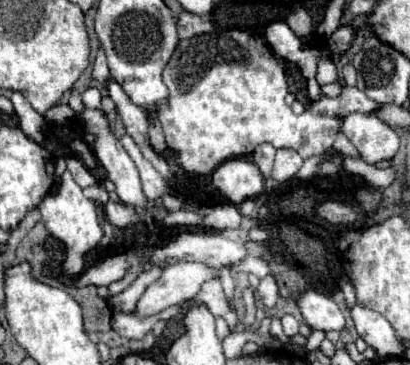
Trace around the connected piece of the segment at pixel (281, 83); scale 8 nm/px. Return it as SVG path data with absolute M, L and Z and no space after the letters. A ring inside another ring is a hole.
M241 29L215 31L215 33L205 33L205 35L179 41L171 61L167 63L163 71L163 81L169 87L171 95L169 95L169 103L159 107L157 119L163 125L169 147L175 153L179 153L177 157L179 165L187 173L195 173L195 175L211 173L225 159L249 155L261 143L271 143L277 149L281 147L295 149L303 159L325 153L333 145L345 115L353 111L369 113L381 107L357 87L345 87L339 97L335 99L321 97L319 101L311 103L311 107L305 113L295 115L285 101L288 85L283 61L275 59L265 39L255 37ZM197 67L211 67L211 69L197 81Z

